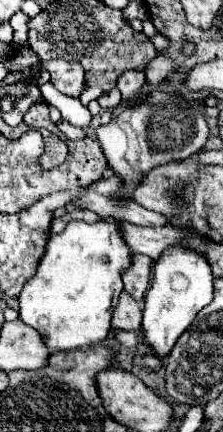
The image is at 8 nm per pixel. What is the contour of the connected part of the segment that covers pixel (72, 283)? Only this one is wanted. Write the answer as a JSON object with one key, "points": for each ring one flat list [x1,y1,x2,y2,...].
{"points":[[99,219,97,223,71,221,63,233,49,237,37,273,25,283,19,301,19,317,23,323,41,333,45,347,53,351,83,349,101,343,111,329,111,313,115,297,123,283,121,271,131,263,115,219]]}

